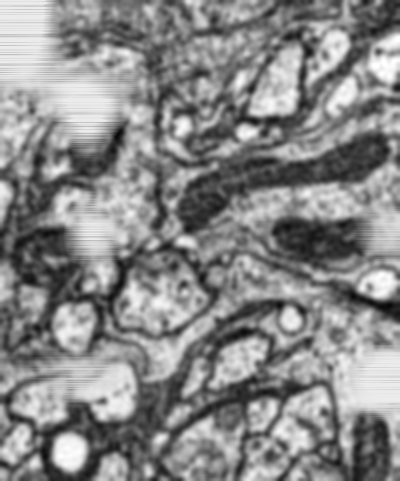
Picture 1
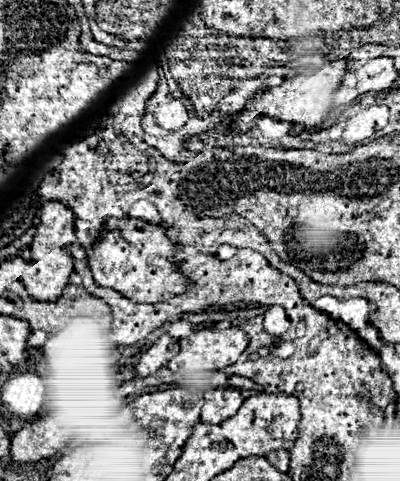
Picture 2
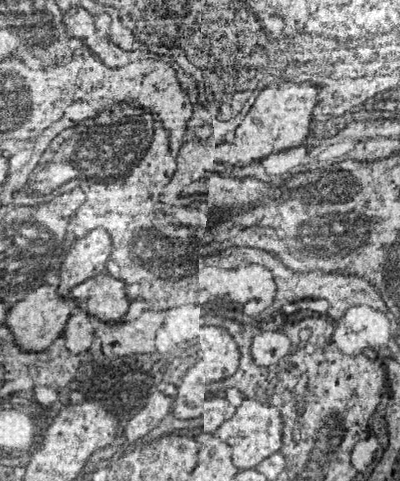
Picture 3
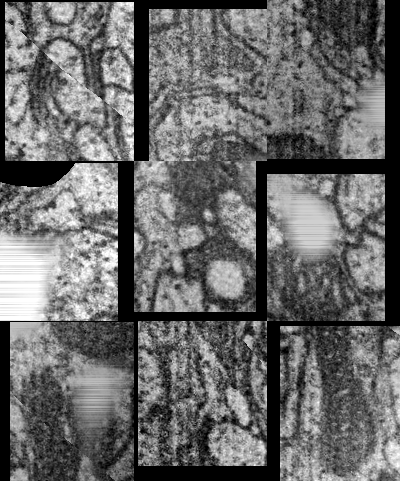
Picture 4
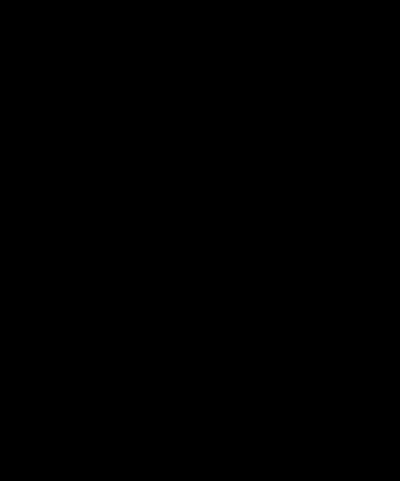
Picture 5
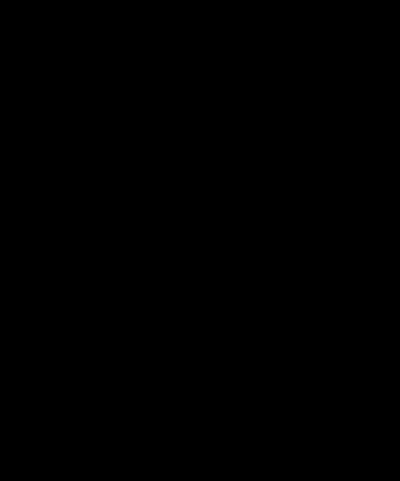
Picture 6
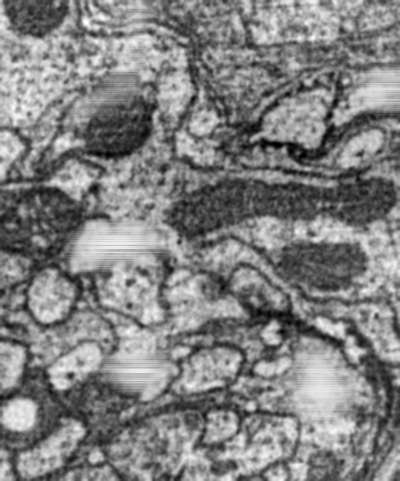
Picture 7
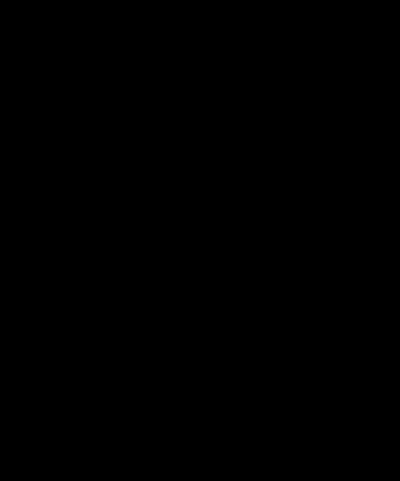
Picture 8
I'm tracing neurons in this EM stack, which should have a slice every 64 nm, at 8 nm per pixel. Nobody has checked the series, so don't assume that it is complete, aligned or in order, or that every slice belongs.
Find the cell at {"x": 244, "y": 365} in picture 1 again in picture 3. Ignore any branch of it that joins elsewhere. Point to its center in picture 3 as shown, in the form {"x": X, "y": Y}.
{"x": 210, "y": 355}

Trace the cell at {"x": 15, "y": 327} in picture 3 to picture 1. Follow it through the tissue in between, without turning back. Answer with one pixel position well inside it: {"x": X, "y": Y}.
{"x": 74, "y": 323}

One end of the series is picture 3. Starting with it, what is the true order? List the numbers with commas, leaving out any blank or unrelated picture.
3, 4, 7, 2, 1

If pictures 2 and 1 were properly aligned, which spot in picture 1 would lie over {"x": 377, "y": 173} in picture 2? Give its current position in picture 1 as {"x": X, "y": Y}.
{"x": 363, "y": 153}

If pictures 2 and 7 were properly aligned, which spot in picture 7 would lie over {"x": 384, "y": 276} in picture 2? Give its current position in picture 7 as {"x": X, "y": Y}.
{"x": 382, "y": 293}

